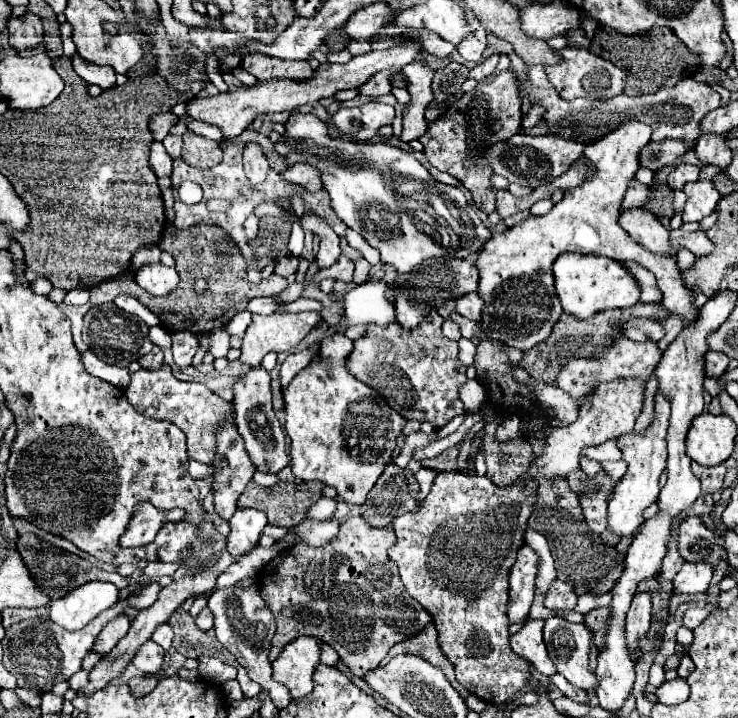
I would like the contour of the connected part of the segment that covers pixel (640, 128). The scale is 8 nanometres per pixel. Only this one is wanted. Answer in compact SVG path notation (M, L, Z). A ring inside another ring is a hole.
M634 119L622 121L616 129L586 147L586 161L590 161L598 171L594 177L584 181L580 187L566 191L564 199L556 203L548 215L530 215L506 233L494 233L484 245L476 259L476 269L480 275L478 295L484 299L480 323L490 339L528 351L550 337L558 317L564 315L558 295L554 293L552 265L560 253L567 252L606 256L616 261L636 261L656 275L658 287L664 293L664 309L682 317L684 327L698 321L700 307L694 305L692 291L684 285L682 271L676 261L672 257L646 251L618 225L622 197L640 167L638 157L642 147L650 143L650 137L652 129L648 125Z

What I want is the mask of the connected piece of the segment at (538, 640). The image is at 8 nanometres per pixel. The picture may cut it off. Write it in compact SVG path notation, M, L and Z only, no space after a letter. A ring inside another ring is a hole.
M528 619L518 633L510 635L510 645L516 655L524 657L542 675L552 675L556 673L556 669L546 653L546 645L542 639L542 625L544 619Z

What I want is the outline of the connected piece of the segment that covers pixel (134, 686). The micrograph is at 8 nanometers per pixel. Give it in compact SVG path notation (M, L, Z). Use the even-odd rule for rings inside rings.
M148 675L148 677L136 677L136 679L130 679L130 681L128 681L128 687L130 687L130 691L132 691L134 697L148 695L156 685L158 685L158 679L156 679L154 675Z

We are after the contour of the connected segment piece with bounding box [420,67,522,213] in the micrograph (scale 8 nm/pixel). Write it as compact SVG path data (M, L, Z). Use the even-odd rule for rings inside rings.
M508 67L494 75L492 81L478 85L474 91L464 93L454 101L444 117L436 123L428 123L428 131L420 137L424 155L438 169L456 177L470 193L478 209L492 213L496 209L496 189L490 183L492 169L484 161L484 151L496 143L506 141L520 131L522 123L522 99L518 97L518 81L514 81L514 69Z

